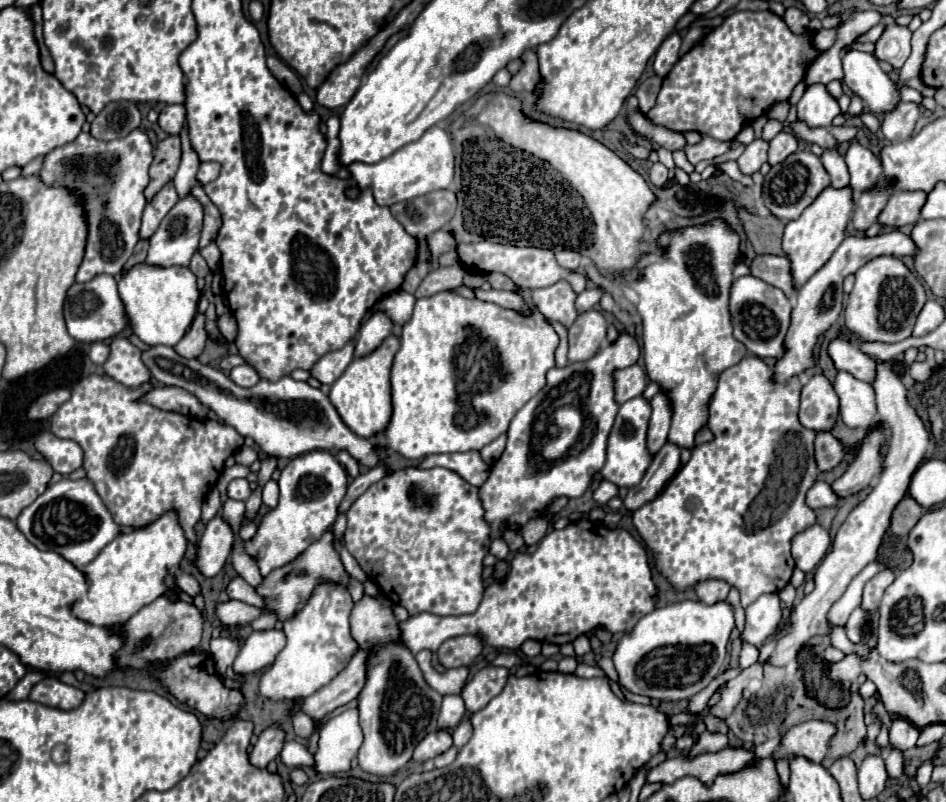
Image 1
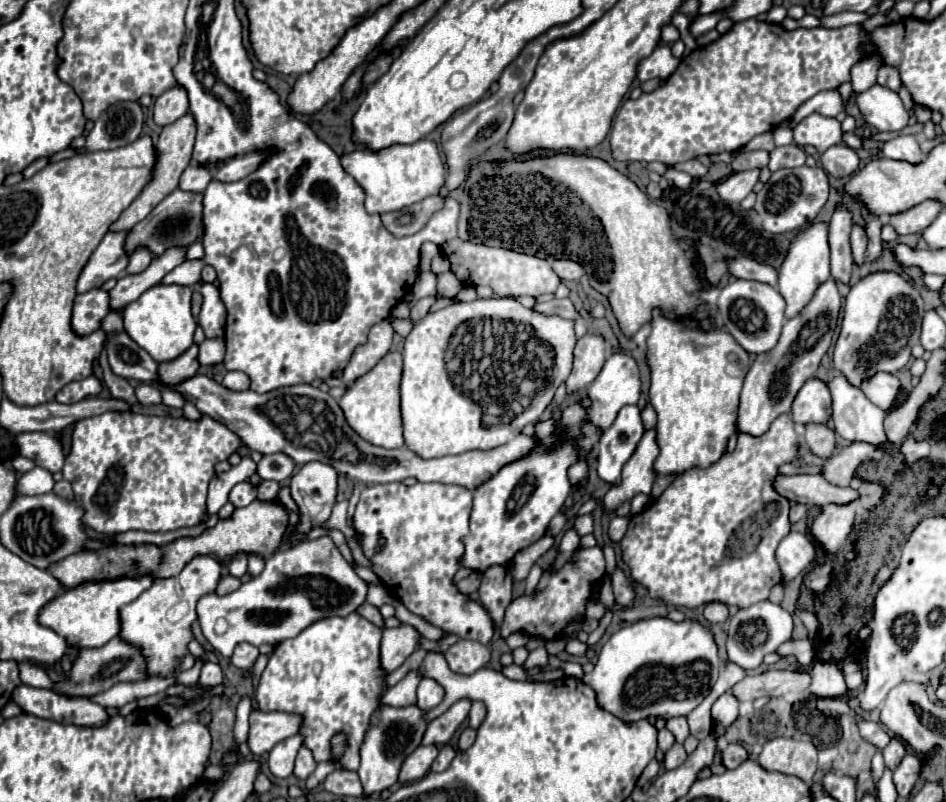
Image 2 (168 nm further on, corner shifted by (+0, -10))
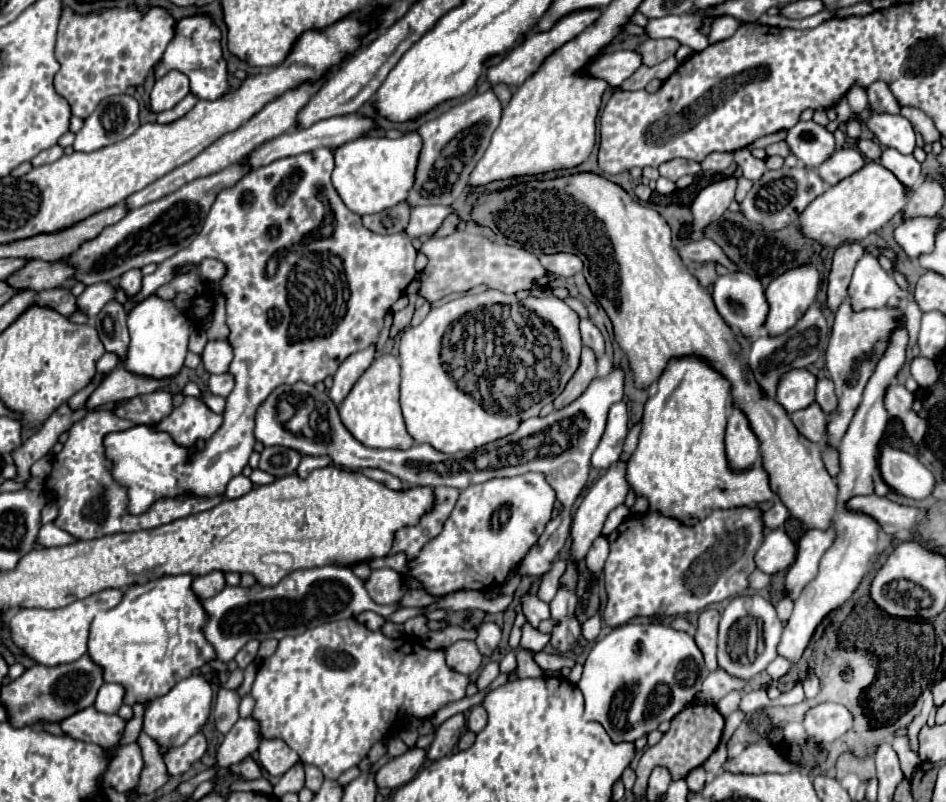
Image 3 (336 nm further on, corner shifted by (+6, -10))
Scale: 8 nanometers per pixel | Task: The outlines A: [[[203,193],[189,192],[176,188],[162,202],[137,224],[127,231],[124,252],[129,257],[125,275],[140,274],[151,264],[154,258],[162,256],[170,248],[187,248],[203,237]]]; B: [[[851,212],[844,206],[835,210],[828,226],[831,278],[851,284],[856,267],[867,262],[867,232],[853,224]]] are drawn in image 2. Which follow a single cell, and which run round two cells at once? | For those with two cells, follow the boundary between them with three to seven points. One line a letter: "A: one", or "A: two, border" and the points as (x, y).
A: two, border (129, 257), (137, 248), (143, 247), (149, 252), (152, 259)
B: two, border (853, 224), (848, 241), (852, 262), (856, 266)

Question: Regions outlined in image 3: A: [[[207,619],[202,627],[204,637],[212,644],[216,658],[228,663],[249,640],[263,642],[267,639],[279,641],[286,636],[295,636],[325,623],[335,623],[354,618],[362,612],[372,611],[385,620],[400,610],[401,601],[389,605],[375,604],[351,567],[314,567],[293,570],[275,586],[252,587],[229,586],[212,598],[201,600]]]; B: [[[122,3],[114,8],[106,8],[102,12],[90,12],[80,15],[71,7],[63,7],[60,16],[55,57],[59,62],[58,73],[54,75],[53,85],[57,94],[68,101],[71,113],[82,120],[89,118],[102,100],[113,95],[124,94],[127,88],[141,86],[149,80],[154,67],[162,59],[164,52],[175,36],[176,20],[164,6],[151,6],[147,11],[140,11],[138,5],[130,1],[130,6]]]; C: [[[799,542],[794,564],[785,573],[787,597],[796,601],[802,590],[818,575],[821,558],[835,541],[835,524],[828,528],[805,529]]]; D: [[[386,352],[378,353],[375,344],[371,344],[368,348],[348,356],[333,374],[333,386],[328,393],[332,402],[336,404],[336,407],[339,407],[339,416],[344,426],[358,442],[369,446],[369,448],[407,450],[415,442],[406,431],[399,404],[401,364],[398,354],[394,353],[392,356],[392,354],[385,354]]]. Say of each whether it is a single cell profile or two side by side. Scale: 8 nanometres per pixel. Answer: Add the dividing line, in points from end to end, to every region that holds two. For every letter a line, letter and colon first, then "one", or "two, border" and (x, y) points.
A: one
B: one
C: one
D: two, border (379, 353), (357, 378), (338, 404), (339, 406)

